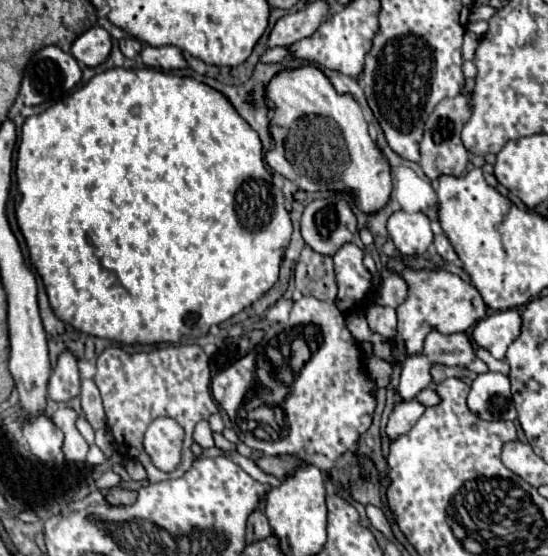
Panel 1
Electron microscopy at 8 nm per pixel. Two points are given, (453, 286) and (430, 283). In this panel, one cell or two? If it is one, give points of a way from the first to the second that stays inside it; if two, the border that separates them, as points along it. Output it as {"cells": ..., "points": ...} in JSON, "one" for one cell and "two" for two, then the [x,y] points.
{"cells":"one","points":[[442,280]]}

